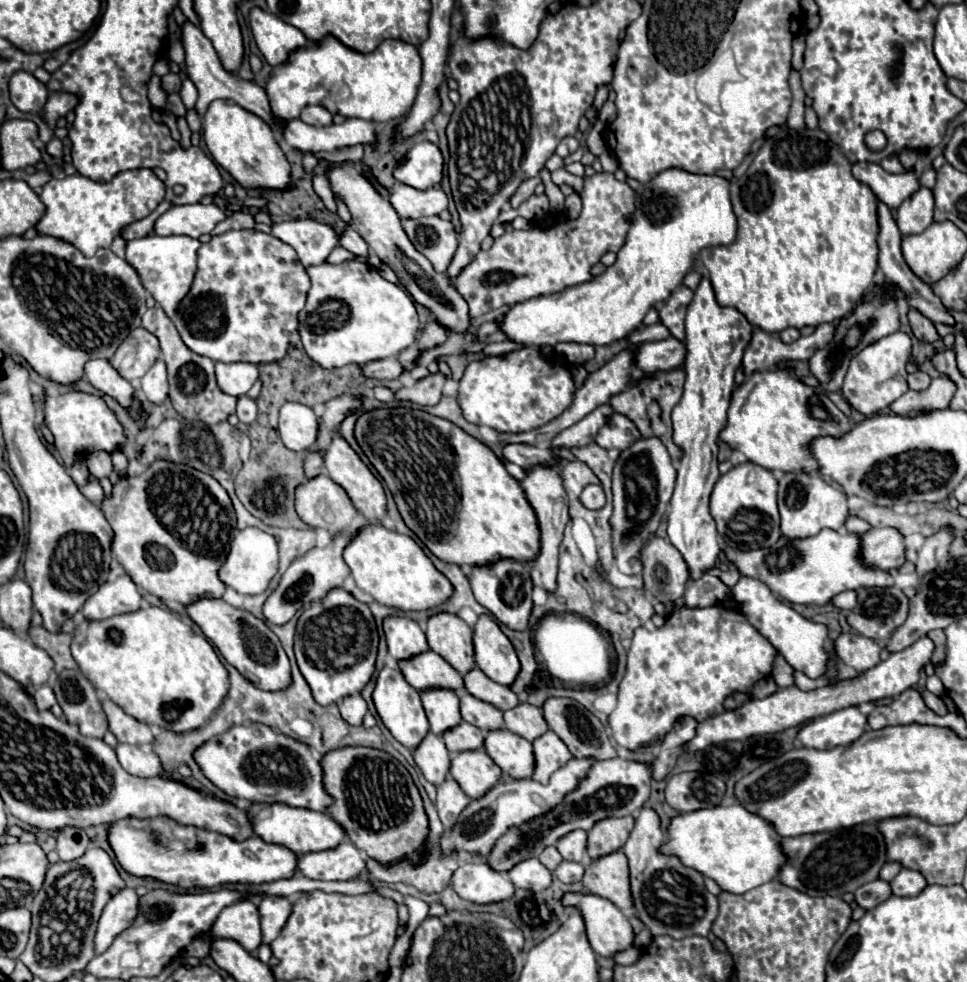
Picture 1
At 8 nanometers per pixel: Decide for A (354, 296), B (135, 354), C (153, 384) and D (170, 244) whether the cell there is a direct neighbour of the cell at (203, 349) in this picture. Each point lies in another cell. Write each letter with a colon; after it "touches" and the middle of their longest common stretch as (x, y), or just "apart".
A: touches (305, 300)
B: apart
C: apart
D: touches (193, 280)

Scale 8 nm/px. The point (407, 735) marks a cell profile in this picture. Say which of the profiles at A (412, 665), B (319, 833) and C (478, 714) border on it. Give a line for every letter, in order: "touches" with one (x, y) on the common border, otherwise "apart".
A: touches (405, 678)
B: apart
C: apart

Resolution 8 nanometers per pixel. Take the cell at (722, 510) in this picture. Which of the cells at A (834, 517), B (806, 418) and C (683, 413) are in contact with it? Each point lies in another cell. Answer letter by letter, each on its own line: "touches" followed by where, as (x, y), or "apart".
A: touches (777, 505)
B: touches (760, 465)
C: touches (709, 507)

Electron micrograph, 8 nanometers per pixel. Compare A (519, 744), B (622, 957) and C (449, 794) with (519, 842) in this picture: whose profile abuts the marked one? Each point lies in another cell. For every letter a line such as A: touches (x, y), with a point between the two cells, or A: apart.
A: apart
B: apart
C: apart

